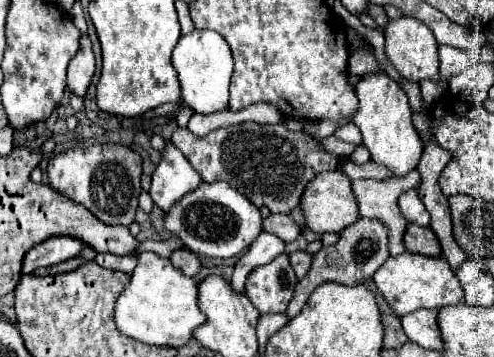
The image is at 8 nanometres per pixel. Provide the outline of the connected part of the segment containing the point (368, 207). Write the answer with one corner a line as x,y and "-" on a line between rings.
417,169
411,171
411,175
407,175
403,179
353,181
353,193
357,199
359,215
383,219
383,223
389,227
389,253
393,257
405,253
403,233
405,233
405,225
407,225
407,221
399,213
397,199
407,189
417,187
419,183
421,183
421,173

